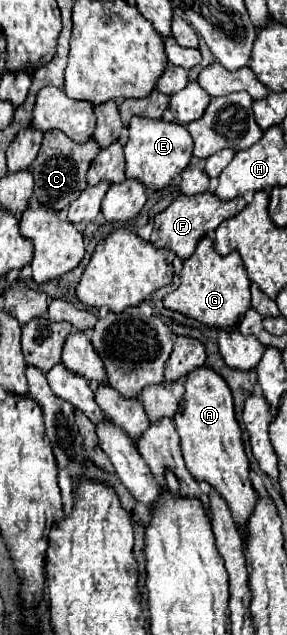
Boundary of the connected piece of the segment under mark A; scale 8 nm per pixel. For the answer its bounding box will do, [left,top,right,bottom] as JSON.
[175,366,257,530]

